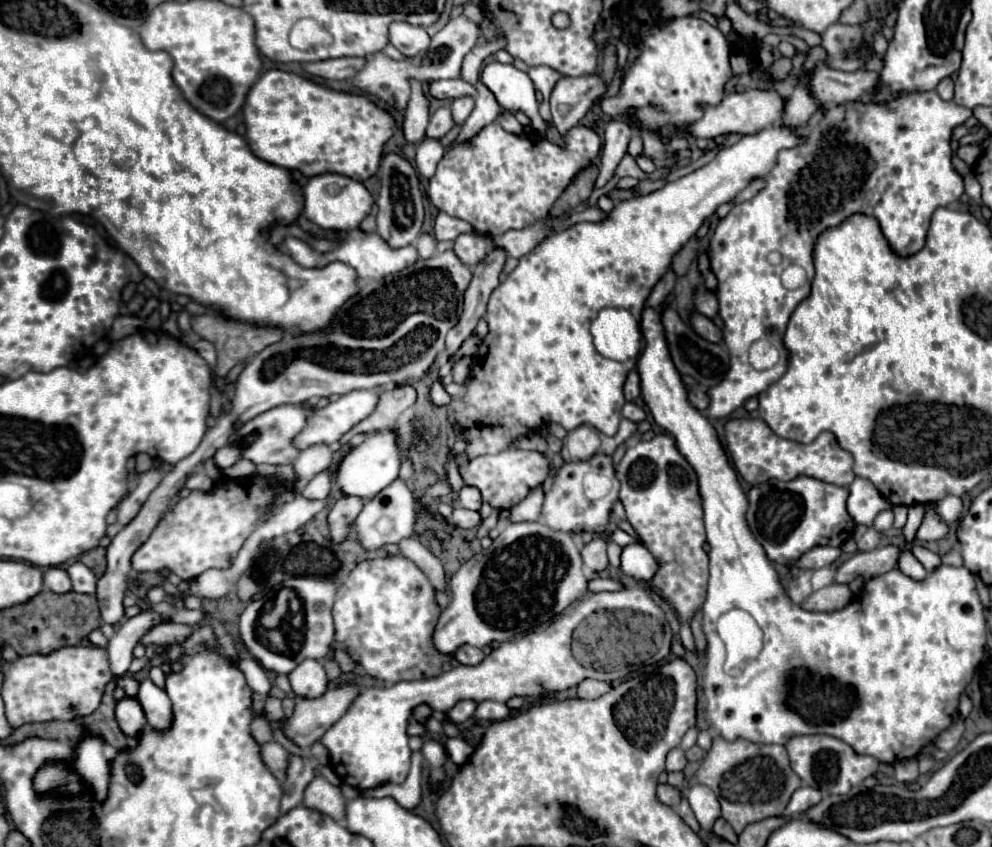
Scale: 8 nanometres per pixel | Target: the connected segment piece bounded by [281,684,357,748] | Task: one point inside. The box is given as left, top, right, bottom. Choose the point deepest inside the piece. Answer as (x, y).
(311, 719)

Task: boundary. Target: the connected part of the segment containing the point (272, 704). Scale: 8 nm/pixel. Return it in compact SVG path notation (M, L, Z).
M269 696L269 698L265 700L265 718L267 718L267 720L275 720L275 722L279 722L279 720L285 718L283 708L281 708L281 700L277 700L277 698L273 698L273 696Z

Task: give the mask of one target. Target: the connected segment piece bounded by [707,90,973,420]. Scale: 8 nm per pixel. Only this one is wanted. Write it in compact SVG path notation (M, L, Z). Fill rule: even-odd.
M935 90L913 92L887 102L845 102L829 106L821 116L815 116L807 126L803 126L803 130L797 132L803 144L799 142L797 146L779 152L777 164L763 178L765 188L751 200L733 206L733 210L717 224L709 240L711 270L717 276L715 294L719 300L719 316L723 318L723 342L729 350L731 362L725 382L719 382L717 386L707 390L707 418L715 420L729 416L751 396L761 394L767 386L771 386L771 382L777 382L785 374L789 352L783 344L783 336L787 330L789 316L793 314L797 304L811 294L811 280L815 276L813 248L821 232L839 226L853 214L865 214L873 216L879 222L889 248L897 256L913 256L925 246L933 210L939 206L951 206L963 194L963 178L951 166L949 142L953 128L963 124L971 116L973 112L969 108L955 106L953 100L941 100ZM859 168L867 170L863 184L859 184ZM771 252L781 254L781 264L775 266L767 260ZM789 264L803 266L809 274L809 284L797 290L787 290L781 284L781 272ZM755 340L767 340L777 346L777 350L781 350L781 360L773 368L755 370L749 364L747 350Z

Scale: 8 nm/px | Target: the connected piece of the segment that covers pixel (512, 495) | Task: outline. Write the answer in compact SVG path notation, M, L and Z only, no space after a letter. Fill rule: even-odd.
M503 450L495 456L479 456L479 458L459 458L459 472L465 480L465 484L475 486L481 490L481 496L485 502L497 508L515 506L515 502L523 500L523 494L531 490L531 486L539 486L549 474L549 462L551 458L547 454L529 452L529 450Z

